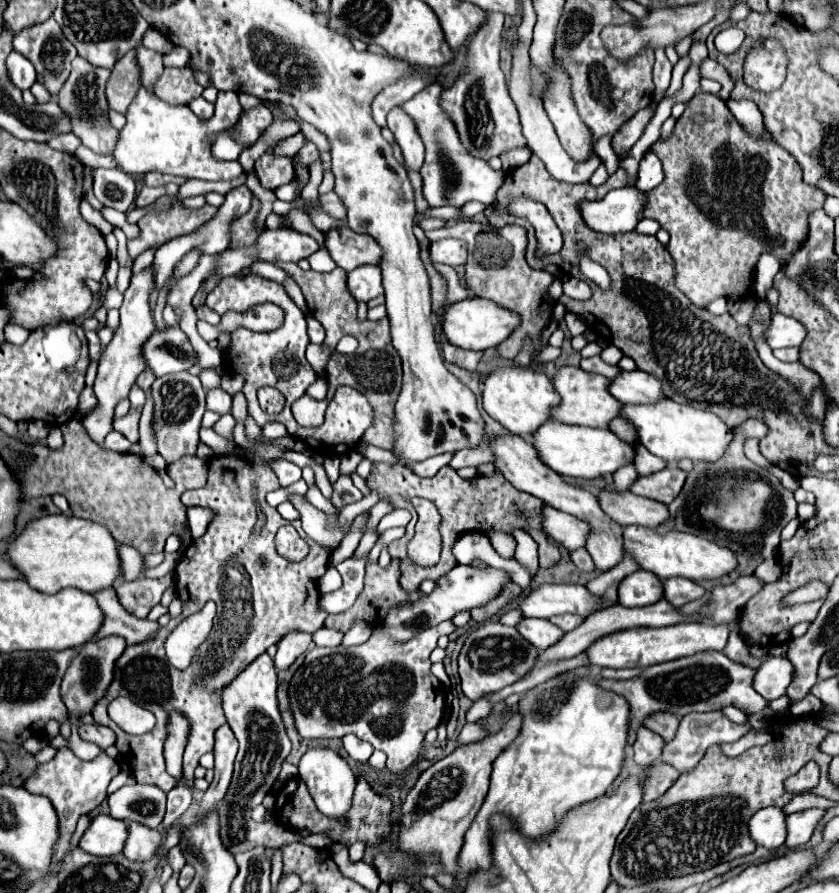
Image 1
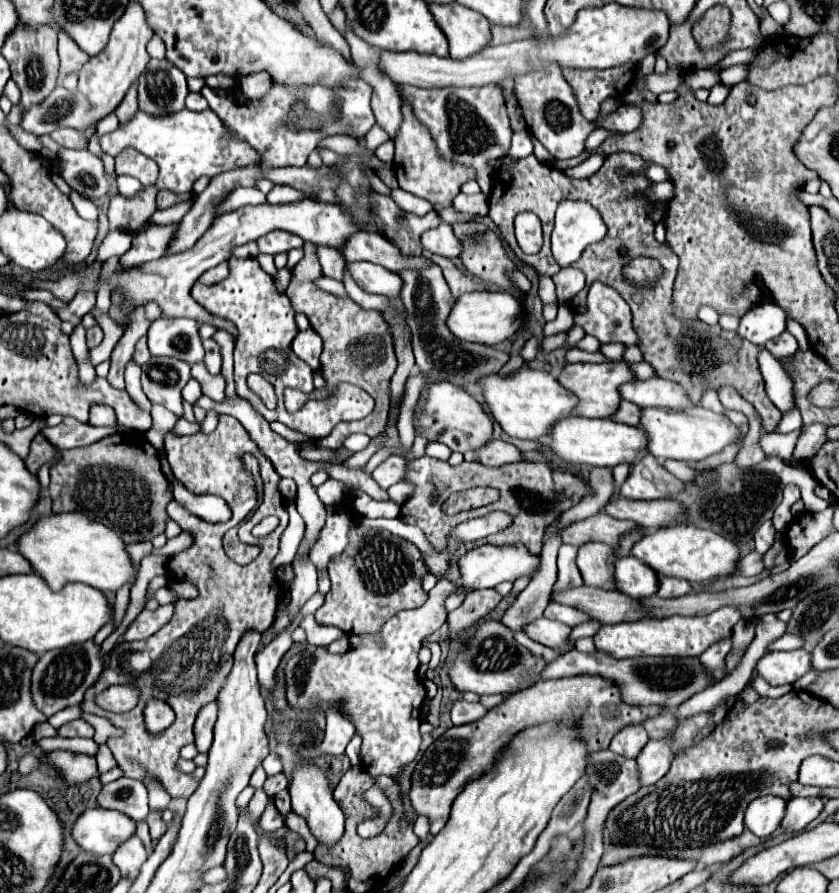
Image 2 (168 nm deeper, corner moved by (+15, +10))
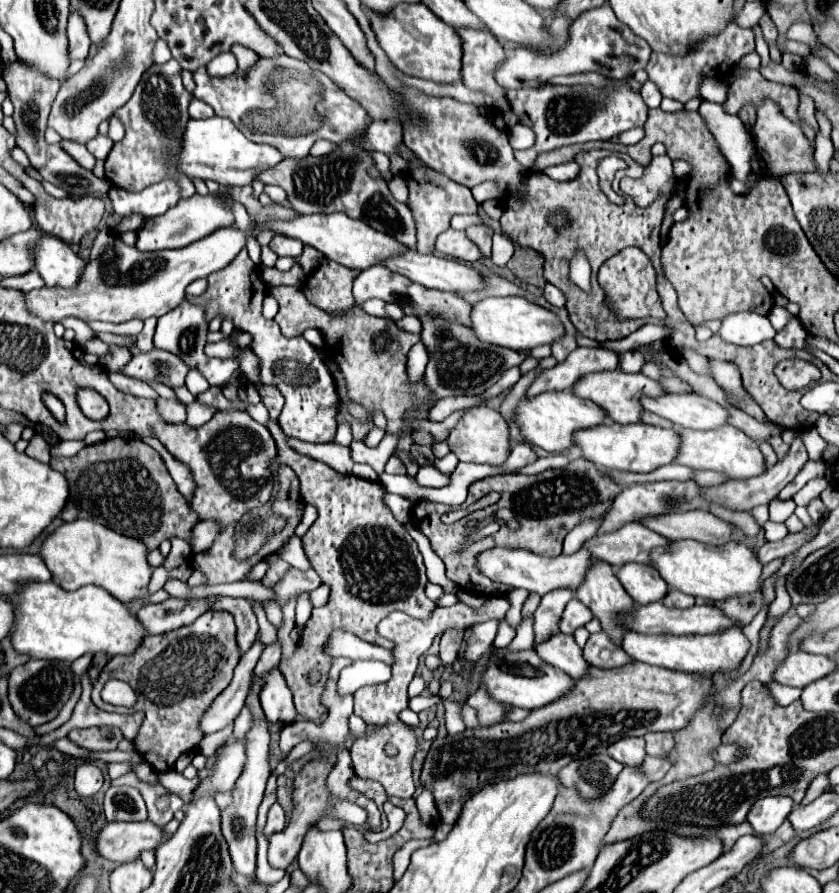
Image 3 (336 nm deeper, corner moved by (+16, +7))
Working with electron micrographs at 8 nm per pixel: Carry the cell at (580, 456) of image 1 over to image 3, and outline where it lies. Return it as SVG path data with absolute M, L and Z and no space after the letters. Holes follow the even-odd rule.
M600 424L586 430L574 432L574 446L580 448L582 456L594 462L600 470L620 472L652 472L664 464L670 464L678 450L676 430L664 430L656 426L636 424Z

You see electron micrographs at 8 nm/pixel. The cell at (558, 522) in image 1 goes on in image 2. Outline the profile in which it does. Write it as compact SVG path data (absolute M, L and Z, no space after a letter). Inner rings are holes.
M601 511L595 517L569 525L569 529L563 529L561 535L563 535L563 543L575 545L575 547L581 547L591 541L601 541L615 549L619 547L619 539L633 529L641 529L641 527L637 527L635 521L621 521Z

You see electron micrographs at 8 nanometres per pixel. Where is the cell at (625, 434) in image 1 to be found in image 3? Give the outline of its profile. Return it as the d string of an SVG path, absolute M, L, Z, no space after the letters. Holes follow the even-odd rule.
M642 412L642 416L640 416L640 422L644 422L644 424L650 424L650 426L662 426L662 428L674 428L674 424L672 424L672 422L664 420L664 418L660 418L658 414L652 414L652 412Z

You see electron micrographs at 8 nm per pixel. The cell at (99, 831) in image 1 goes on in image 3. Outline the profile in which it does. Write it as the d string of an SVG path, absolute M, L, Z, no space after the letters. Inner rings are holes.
M106 822L96 836L96 852L112 862L130 862L142 850L154 850L162 840L162 828L150 822Z

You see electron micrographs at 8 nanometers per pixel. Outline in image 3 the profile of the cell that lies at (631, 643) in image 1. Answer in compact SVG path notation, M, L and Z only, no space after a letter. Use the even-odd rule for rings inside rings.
M730 626L714 634L684 634L684 636L626 632L622 638L622 648L630 658L644 662L644 664L662 666L662 668L680 670L680 672L716 674L716 672L730 672L738 668L750 648L750 642L738 626Z

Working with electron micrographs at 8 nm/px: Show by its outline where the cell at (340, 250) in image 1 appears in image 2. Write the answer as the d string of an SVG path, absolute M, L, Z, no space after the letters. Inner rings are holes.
M369 231L355 233L343 245L343 257L349 263L353 263L353 261L377 263L393 273L399 273L403 269L427 269L429 265L433 265L433 261L427 259L425 255L421 255L421 257L401 255L401 249L397 245L393 245L383 235L369 233Z

